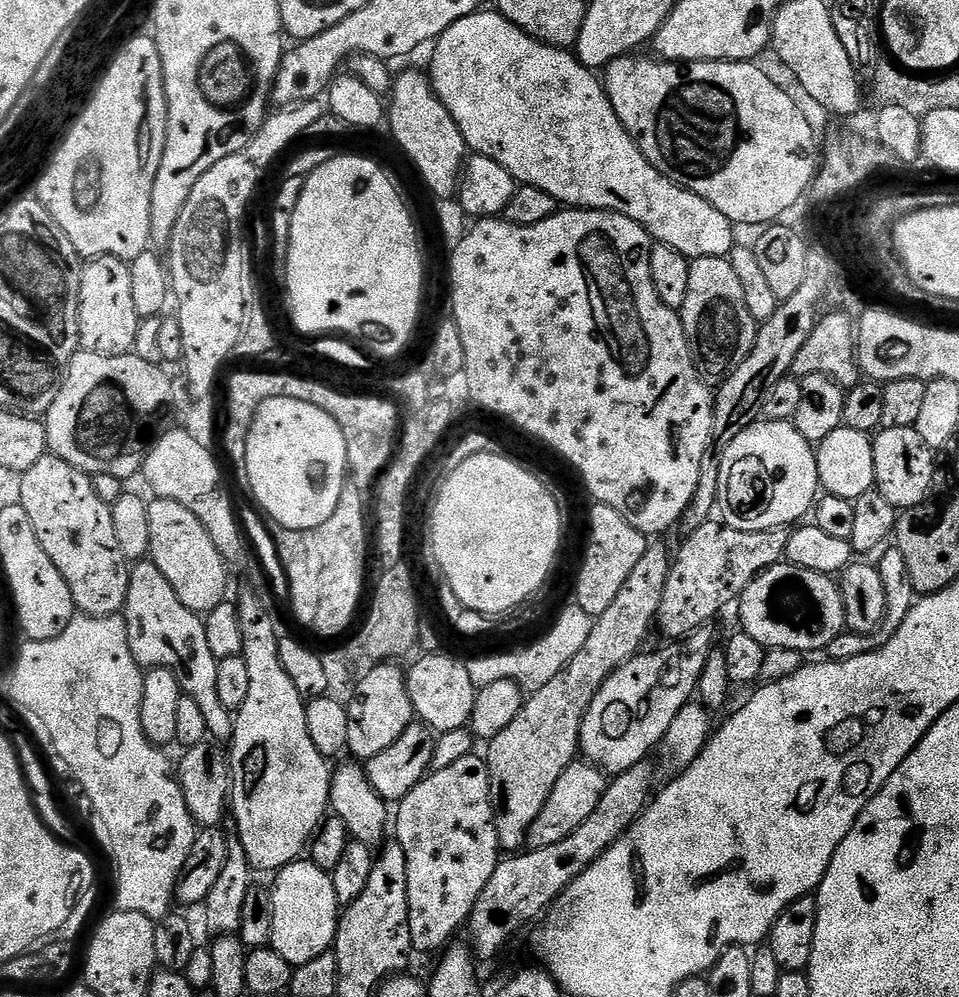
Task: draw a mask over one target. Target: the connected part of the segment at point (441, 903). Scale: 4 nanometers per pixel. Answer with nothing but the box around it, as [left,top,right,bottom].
[394,754,502,953]

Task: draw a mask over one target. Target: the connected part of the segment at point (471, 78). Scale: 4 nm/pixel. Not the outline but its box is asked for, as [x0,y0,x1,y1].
[430,10,734,261]

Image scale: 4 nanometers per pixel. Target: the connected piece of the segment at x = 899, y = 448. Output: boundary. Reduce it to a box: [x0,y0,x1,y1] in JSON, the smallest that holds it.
[872,428,936,510]

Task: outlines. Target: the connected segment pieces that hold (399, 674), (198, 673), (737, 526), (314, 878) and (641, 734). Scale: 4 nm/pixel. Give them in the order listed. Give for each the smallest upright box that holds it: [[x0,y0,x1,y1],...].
[[347,662,414,762],[122,558,234,742],[716,418,820,530],[270,858,342,966],[580,626,714,774]]

